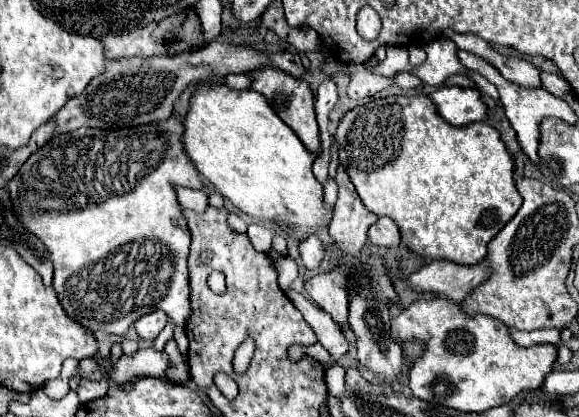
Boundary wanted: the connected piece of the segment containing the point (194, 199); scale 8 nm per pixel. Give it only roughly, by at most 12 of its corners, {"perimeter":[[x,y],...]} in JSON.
{"perimeter":[[177,187],[183,209],[203,213],[209,205],[205,191]]}

